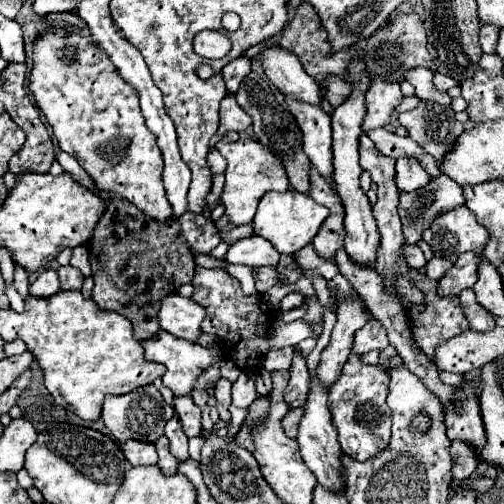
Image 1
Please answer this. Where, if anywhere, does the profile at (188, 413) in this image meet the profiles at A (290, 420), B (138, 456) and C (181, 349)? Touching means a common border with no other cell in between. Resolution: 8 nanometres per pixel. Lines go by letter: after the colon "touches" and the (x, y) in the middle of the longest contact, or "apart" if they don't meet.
A: apart
B: apart
C: touches (182, 396)

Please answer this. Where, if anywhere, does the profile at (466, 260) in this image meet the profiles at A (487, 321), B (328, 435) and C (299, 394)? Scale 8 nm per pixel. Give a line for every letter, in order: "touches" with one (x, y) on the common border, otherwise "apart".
A: touches (464, 289)
B: apart
C: apart

